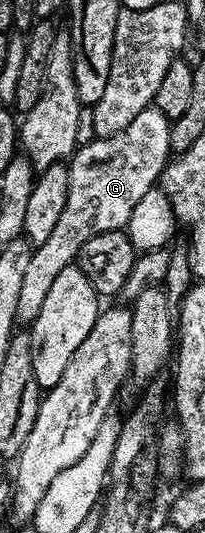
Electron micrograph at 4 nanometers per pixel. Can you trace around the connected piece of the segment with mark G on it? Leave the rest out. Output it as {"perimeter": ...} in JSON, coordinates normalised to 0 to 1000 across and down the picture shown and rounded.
{"perimeter":[[[741,197],[688,205],[610,242],[561,253],[468,257],[439,268],[400,270],[346,293],[337,370],[317,392],[220,460],[151,473],[102,533],[102,557],[83,565],[78,600],[117,600],[132,610],[166,606],[263,523],[293,516],[298,505],[380,488],[395,460],[415,460],[434,445],[615,428],[639,396],[688,370],[780,341],[839,296],[834,233],[839,225]]]}

